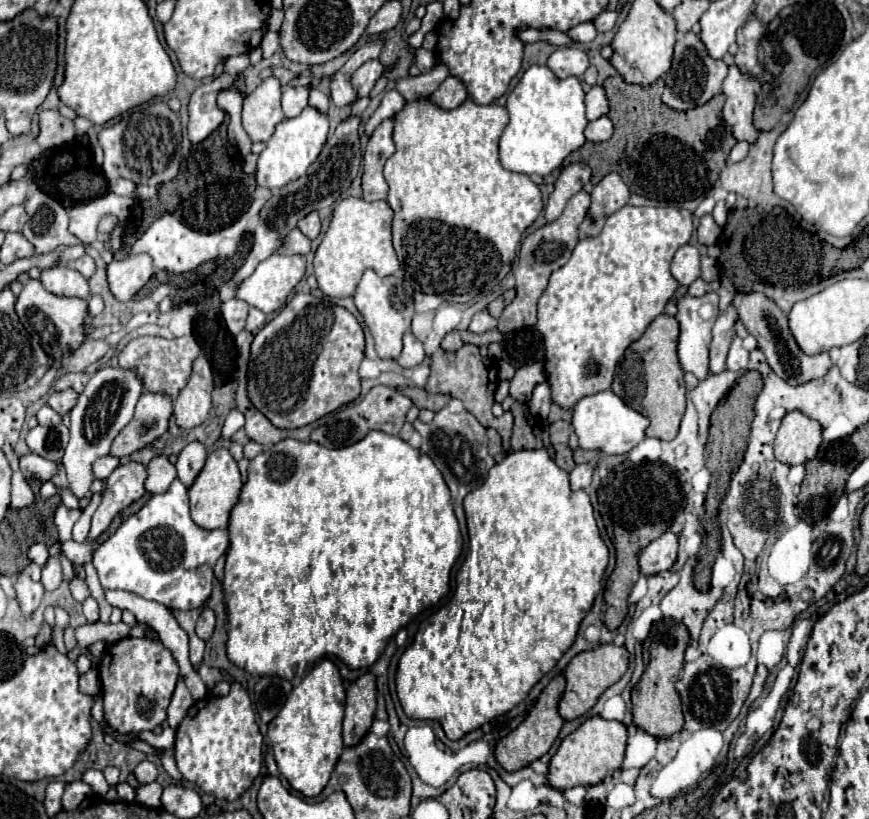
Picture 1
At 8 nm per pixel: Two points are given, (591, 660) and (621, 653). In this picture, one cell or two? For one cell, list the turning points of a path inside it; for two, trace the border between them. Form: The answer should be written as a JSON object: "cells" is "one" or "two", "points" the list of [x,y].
{"cells":"one","points":[[606,658]]}

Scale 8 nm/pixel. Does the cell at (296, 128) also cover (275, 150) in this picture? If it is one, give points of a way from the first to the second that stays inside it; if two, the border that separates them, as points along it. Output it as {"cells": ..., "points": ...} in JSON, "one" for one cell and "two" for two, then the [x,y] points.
{"cells":"one","points":[[290,144]]}

